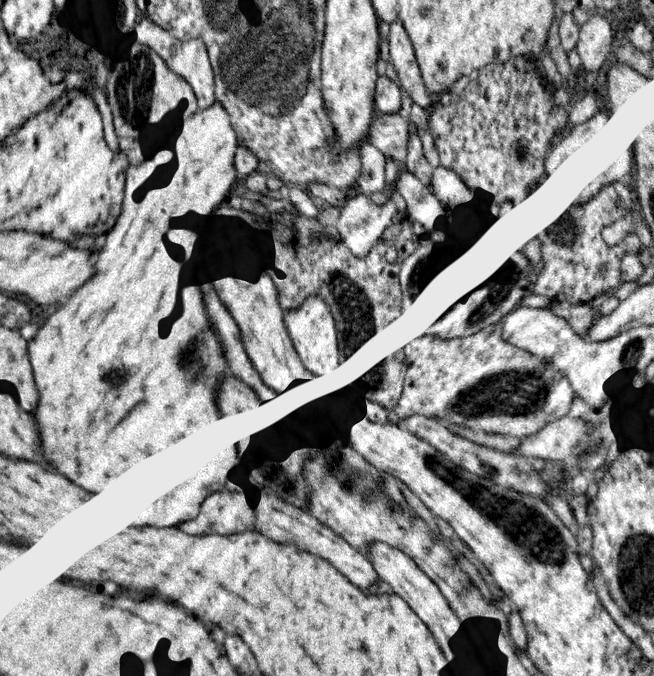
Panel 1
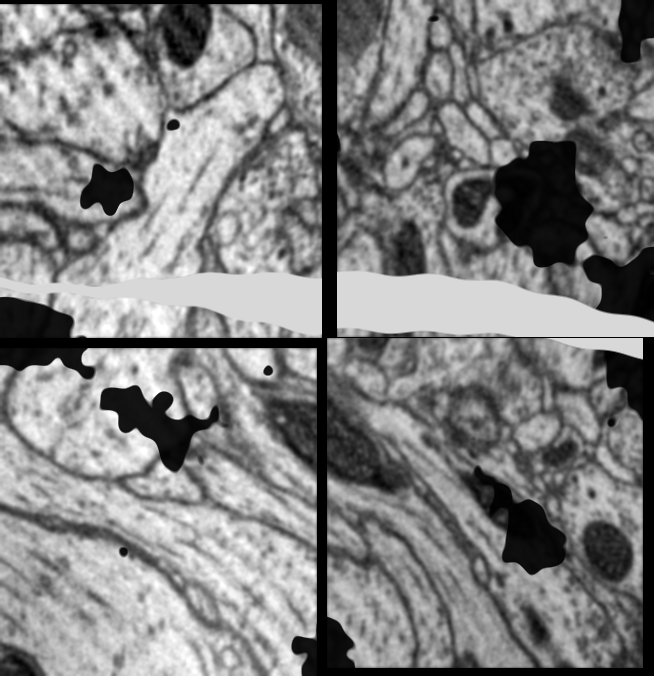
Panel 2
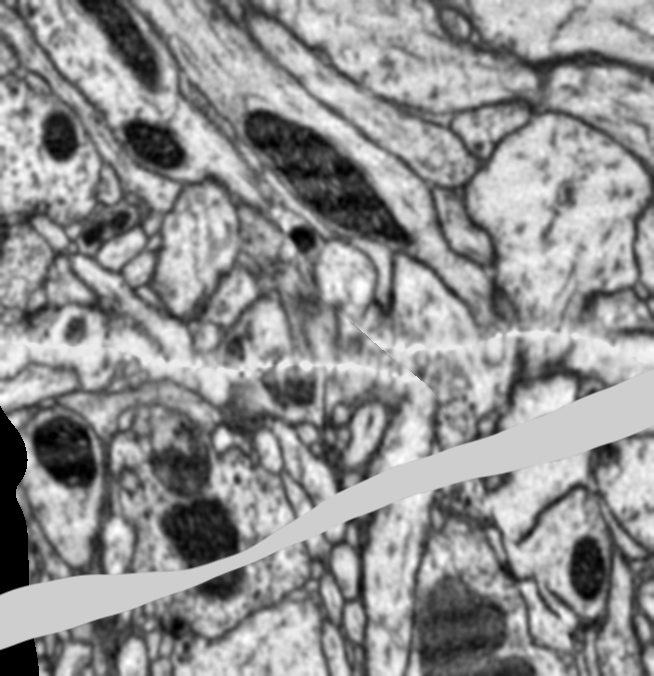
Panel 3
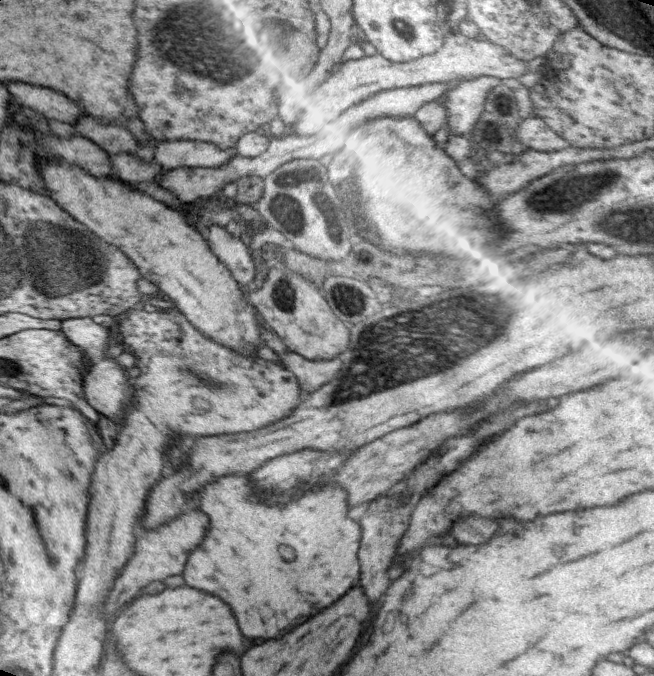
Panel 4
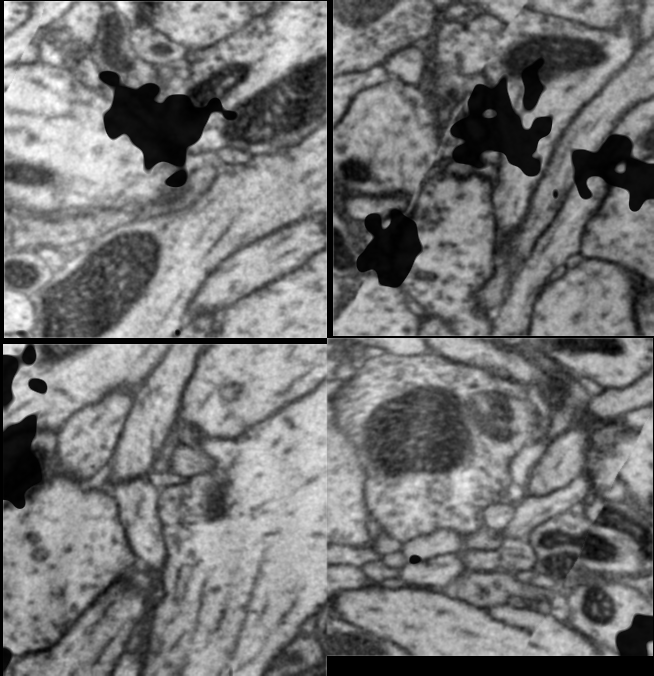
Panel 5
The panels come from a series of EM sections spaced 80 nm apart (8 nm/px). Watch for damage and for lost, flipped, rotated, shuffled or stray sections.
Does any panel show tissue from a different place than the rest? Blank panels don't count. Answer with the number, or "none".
none

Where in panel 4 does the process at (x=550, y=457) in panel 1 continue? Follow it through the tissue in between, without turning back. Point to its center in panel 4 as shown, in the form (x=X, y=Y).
(x=463, y=103)

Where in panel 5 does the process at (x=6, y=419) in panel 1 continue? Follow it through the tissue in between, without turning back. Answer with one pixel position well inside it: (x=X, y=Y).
(x=586, y=317)

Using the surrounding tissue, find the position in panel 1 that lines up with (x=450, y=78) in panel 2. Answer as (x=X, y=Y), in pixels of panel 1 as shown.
(x=402, y=138)

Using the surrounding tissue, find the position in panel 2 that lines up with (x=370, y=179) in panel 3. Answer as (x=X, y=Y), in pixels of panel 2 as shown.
(x=281, y=449)

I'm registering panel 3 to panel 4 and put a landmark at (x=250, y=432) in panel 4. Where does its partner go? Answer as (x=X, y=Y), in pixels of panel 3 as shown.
(x=465, y=299)

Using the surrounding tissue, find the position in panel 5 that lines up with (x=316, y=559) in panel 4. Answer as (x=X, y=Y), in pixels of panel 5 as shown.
(x=72, y=538)

